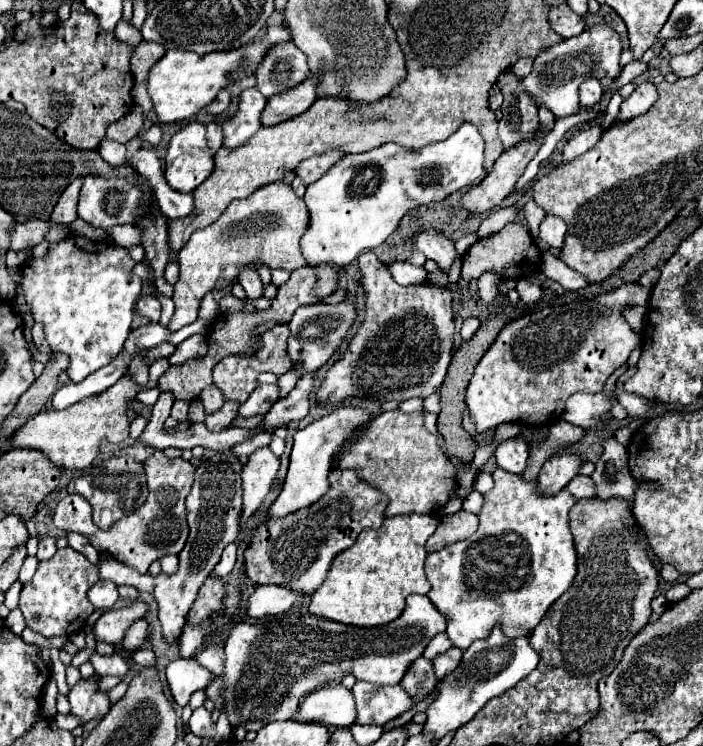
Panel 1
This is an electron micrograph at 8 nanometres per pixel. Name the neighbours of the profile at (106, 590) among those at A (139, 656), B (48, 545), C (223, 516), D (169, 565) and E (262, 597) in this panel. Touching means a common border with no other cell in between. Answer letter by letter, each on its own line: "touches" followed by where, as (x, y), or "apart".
A: apart
B: apart
C: touches (109, 581)
D: apart
E: apart

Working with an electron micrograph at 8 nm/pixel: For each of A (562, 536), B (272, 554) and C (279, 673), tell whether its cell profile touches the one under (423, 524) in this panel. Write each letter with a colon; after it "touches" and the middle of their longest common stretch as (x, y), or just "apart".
A: touches (426, 574)
B: touches (344, 550)
C: touches (365, 626)

